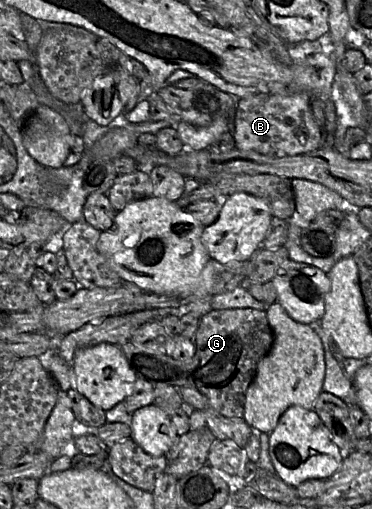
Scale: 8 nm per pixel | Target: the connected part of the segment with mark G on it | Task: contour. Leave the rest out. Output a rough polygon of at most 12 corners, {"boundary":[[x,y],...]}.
{"boundary":[[211,309],[188,361],[120,347],[137,378],[243,418],[273,345],[266,312]]}

